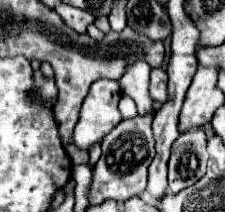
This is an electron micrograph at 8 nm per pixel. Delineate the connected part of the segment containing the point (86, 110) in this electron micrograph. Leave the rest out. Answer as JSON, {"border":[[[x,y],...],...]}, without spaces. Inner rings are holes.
{"border":[[[98,80],[90,86],[90,92],[80,110],[80,120],[74,128],[74,142],[78,148],[88,150],[122,120],[118,112],[118,100],[118,82]]]}

